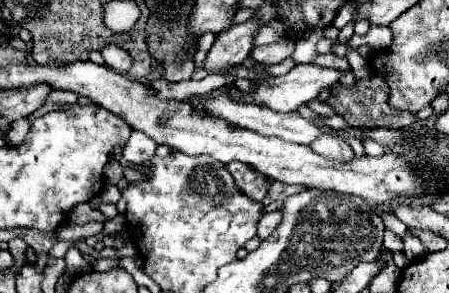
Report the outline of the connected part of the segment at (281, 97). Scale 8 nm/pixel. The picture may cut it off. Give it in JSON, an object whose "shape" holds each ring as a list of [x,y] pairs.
{"shape":[[[301,63],[301,65],[295,65],[287,75],[271,79],[269,85],[255,83],[253,93],[249,93],[249,95],[243,95],[241,91],[229,91],[229,87],[221,87],[219,91],[227,91],[233,99],[239,99],[243,103],[265,105],[265,107],[269,107],[273,111],[297,111],[301,105],[305,105],[305,103],[315,99],[315,95],[319,93],[319,87],[333,87],[335,83],[341,81],[341,77],[345,73],[347,71],[337,71],[337,69],[331,69],[331,67],[319,67],[315,63],[305,63],[305,65]]]}

